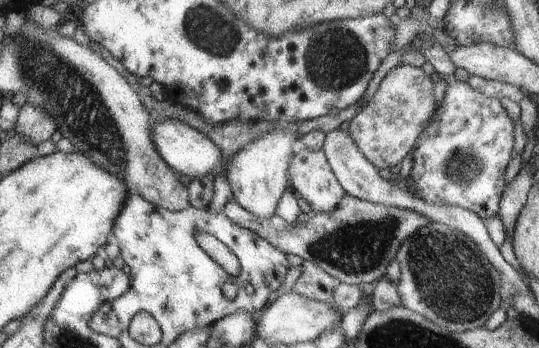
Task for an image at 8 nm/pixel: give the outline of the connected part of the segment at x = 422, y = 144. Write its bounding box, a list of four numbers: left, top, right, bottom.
[411,30,513,220]

